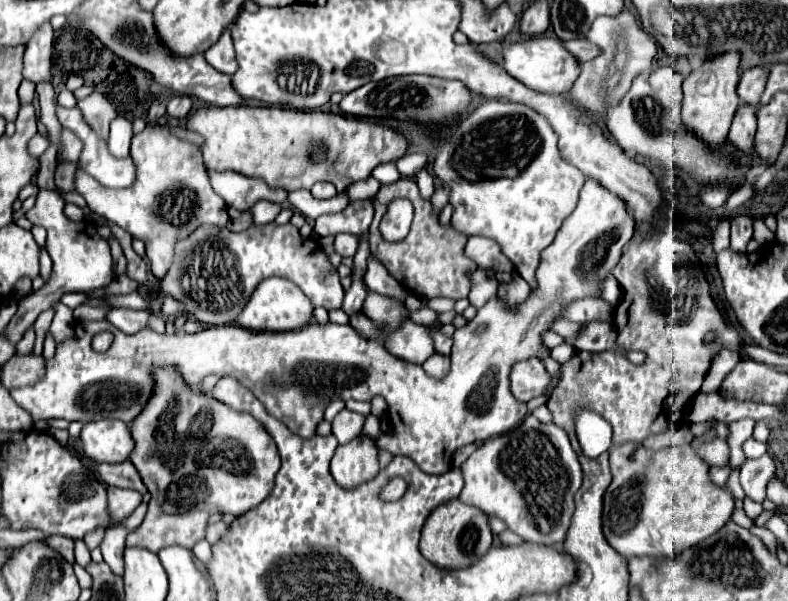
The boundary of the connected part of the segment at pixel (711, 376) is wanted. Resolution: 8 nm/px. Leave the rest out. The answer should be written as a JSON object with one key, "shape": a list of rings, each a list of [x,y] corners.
{"shape":[[[720,349],[720,351],[714,355],[712,367],[710,367],[710,372],[703,381],[700,391],[717,391],[723,379],[736,367],[736,363],[738,363],[740,359],[742,359],[742,357],[740,357],[740,351]]]}

